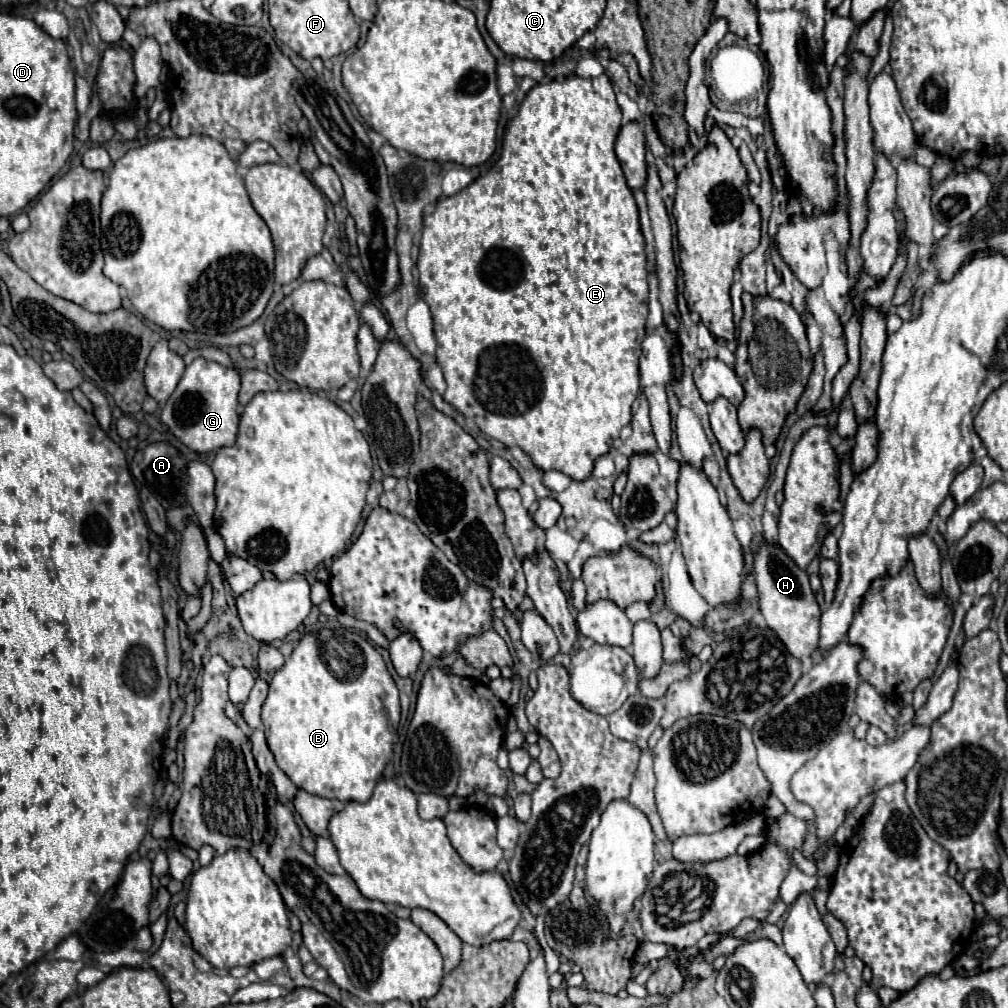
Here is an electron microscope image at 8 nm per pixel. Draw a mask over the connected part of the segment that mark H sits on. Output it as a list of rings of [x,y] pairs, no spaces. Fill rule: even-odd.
[[[761,541],[753,557],[753,577],[759,591],[759,609],[769,629],[773,629],[785,647],[789,647],[791,655],[797,655],[797,659],[811,657],[813,651],[817,651],[821,609],[811,591],[807,573],[799,569],[777,543],[769,545],[767,541]]]

